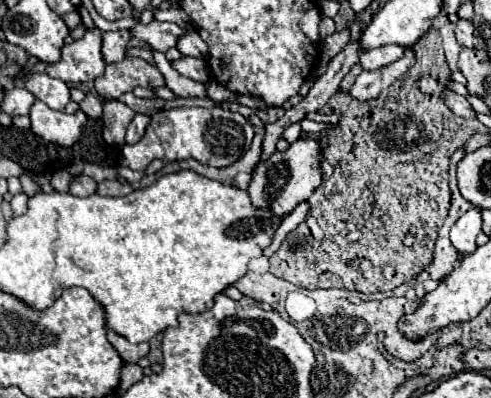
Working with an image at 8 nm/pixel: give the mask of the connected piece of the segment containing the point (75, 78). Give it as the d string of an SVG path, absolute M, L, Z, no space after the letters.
M91 27L79 41L63 47L63 59L51 63L47 73L65 83L83 83L101 77L103 69L105 61L101 55L101 31Z

